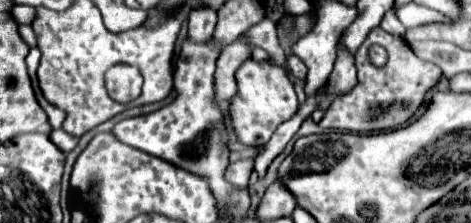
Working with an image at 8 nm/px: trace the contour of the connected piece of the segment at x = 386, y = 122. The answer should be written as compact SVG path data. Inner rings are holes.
M374 28L360 50L356 52L356 68L358 68L358 84L348 92L336 98L326 110L320 126L332 130L346 130L354 134L366 132L388 132L400 128L422 104L424 92L440 80L440 68L436 64L420 60L404 38L396 38L382 28ZM372 44L380 44L388 52L388 60L384 66L374 66L368 58L368 50Z

